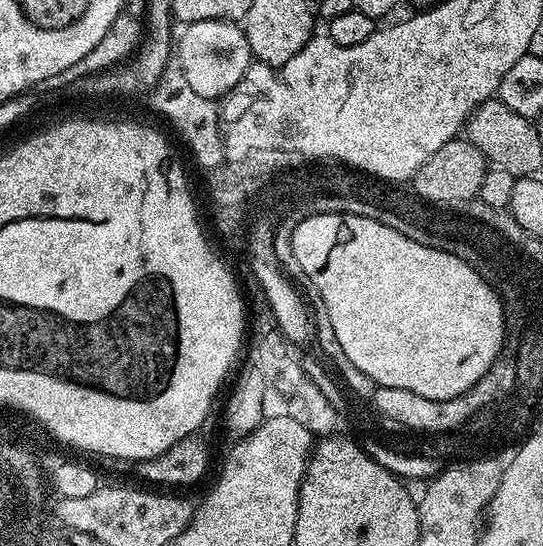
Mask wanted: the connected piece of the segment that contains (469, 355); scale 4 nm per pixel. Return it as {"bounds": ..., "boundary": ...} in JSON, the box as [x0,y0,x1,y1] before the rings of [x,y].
{"bounds":[291,213,501,402],"boundary":[[[315,213],[306,215],[294,226],[291,238],[295,259],[303,268],[305,280],[319,294],[323,294],[323,302],[327,306],[327,314],[331,317],[331,325],[335,326],[335,335],[343,353],[363,374],[373,380],[374,385],[383,388],[402,388],[411,390],[423,398],[435,398],[444,402],[471,390],[479,378],[489,373],[489,360],[497,353],[497,344],[501,344],[501,308],[497,308],[498,289],[482,273],[478,272],[467,260],[457,257],[452,252],[435,249],[429,245],[413,241],[399,230],[384,225],[383,222],[367,215],[355,216],[349,213]]]}

